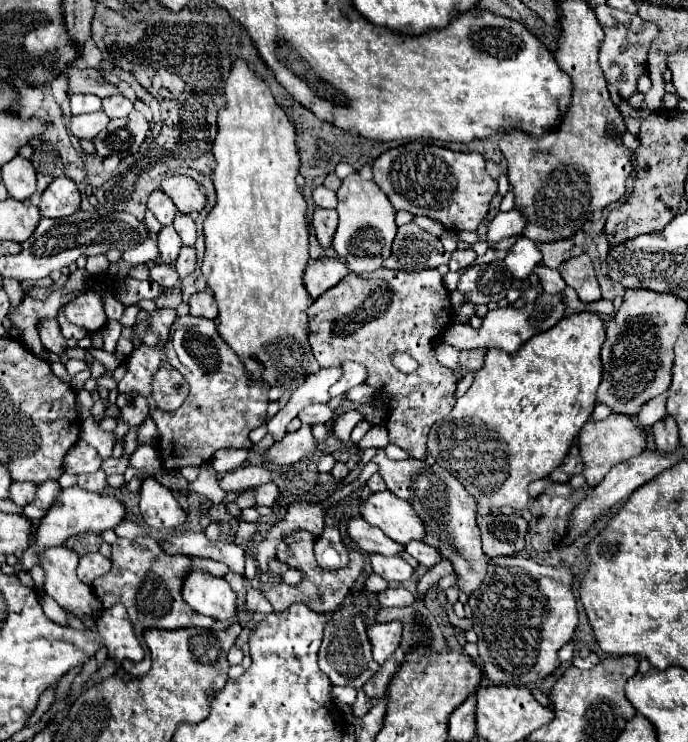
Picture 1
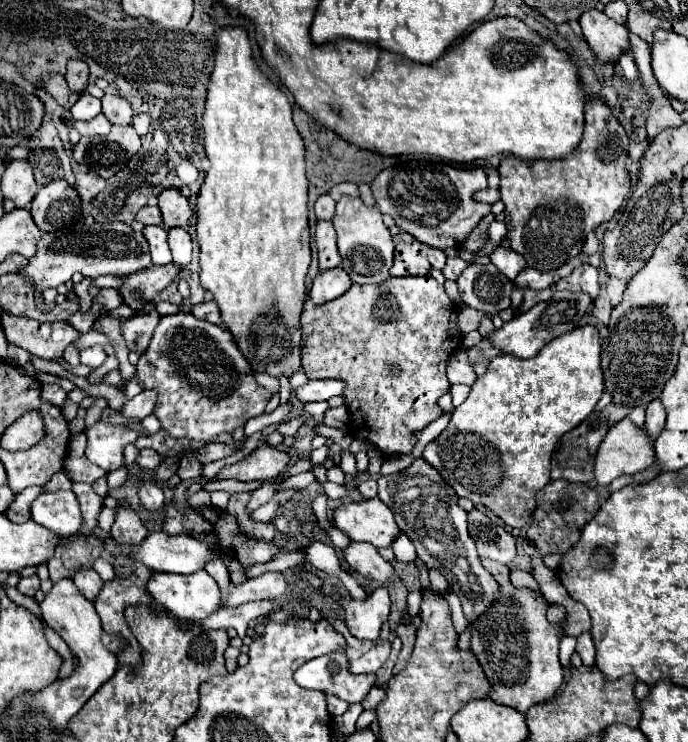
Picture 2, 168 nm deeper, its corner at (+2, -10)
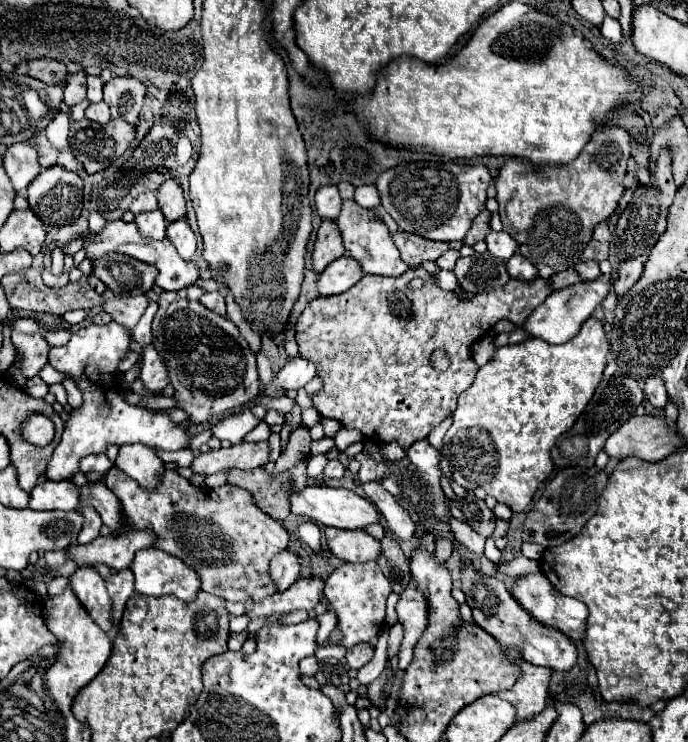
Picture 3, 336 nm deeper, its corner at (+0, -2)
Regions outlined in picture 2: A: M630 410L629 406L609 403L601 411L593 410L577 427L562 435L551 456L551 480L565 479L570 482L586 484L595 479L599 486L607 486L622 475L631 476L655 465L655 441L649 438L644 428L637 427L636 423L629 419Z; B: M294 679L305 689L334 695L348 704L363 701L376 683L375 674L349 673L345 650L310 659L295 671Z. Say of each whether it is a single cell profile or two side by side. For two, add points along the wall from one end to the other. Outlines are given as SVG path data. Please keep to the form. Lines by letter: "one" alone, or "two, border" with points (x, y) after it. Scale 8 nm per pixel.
A: two, border (627, 416), (617, 422), (599, 443), (594, 454), (594, 478)
B: one

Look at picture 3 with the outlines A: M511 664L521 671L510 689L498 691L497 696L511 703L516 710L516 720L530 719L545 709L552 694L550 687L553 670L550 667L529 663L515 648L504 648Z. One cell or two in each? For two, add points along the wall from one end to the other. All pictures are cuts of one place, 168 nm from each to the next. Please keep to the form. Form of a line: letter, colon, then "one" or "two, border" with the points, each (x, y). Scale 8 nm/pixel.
A: one

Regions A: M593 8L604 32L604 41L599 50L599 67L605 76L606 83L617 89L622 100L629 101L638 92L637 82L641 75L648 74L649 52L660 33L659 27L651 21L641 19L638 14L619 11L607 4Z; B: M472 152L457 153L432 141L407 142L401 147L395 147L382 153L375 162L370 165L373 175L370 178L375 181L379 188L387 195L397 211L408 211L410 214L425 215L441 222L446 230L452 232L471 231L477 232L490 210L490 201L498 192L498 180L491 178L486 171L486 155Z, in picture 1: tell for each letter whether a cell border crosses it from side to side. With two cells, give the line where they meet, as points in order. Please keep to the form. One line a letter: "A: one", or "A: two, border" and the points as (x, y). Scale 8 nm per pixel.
A: one
B: one

